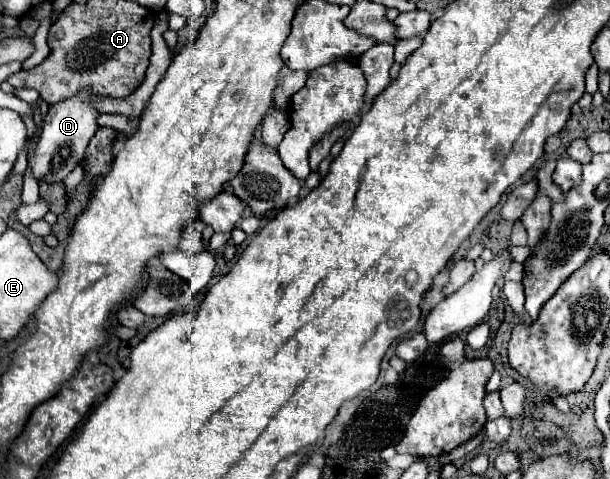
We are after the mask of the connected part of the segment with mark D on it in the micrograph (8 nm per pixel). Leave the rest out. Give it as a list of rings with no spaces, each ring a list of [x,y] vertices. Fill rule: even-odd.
[[[86,88],[86,90],[80,90],[76,96],[50,106],[44,118],[44,128],[36,144],[34,156],[28,162],[30,174],[36,180],[46,182],[46,184],[56,184],[62,178],[66,178],[74,170],[74,166],[84,158],[86,146],[98,130],[96,118],[100,112],[92,106],[92,100],[94,100],[94,94],[90,92],[90,88]]]

